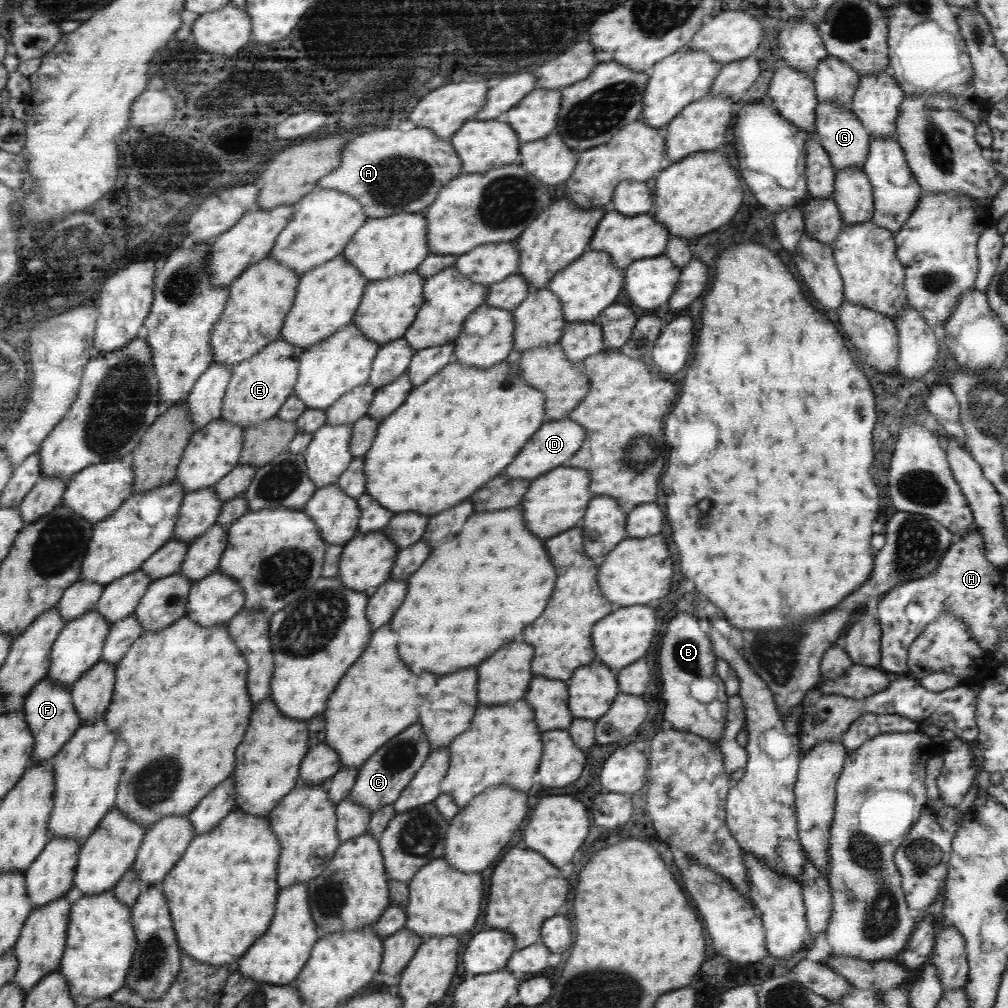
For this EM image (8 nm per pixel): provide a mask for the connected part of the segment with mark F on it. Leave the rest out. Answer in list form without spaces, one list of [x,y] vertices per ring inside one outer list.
[[[46,676],[24,698],[23,712],[28,728],[30,728],[30,735],[34,740],[31,763],[48,766],[54,756],[58,754],[58,750],[62,749],[62,746],[70,740],[76,732],[76,728],[81,724],[78,712],[74,710],[74,704],[72,704],[70,689],[62,684],[54,684],[54,680],[50,680],[50,676]]]

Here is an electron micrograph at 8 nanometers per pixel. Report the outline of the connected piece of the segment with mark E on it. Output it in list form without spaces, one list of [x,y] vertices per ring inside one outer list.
[[[280,337],[266,344],[258,354],[242,360],[232,368],[223,399],[222,418],[230,424],[238,424],[240,428],[246,429],[277,416],[282,404],[294,392],[302,353],[302,348],[288,344]]]

